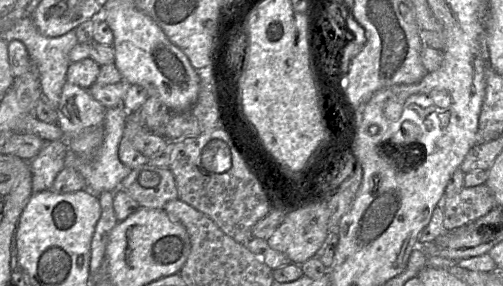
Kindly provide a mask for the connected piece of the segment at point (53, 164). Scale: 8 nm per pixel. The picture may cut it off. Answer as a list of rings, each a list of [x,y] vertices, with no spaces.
[[[66,140],[45,142],[40,152],[29,161],[33,193],[51,190],[57,174],[65,167],[67,153]]]

